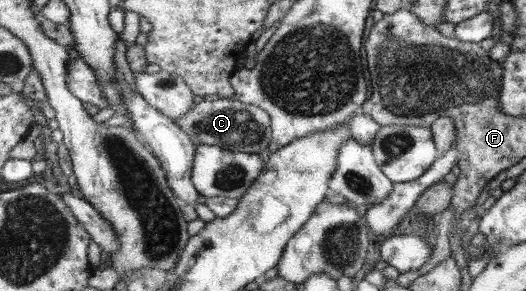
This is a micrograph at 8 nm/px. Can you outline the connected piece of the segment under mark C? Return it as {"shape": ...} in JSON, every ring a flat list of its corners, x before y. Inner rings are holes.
{"shape":[[234,98,211,100,211,102,203,100,199,104,194,104,187,115,175,119,175,124,190,137,196,135,201,144,219,146,231,152,260,153,262,150,267,150,272,134,271,120,265,110,245,105]]}

